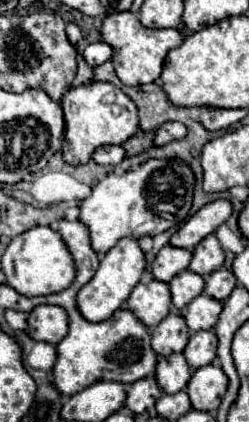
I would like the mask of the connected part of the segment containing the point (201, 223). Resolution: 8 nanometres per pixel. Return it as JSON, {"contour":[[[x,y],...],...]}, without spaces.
{"contour":[[[225,198],[215,200],[207,206],[203,206],[197,214],[193,214],[173,236],[171,244],[179,248],[193,250],[203,238],[213,234],[233,212],[233,204]]]}

